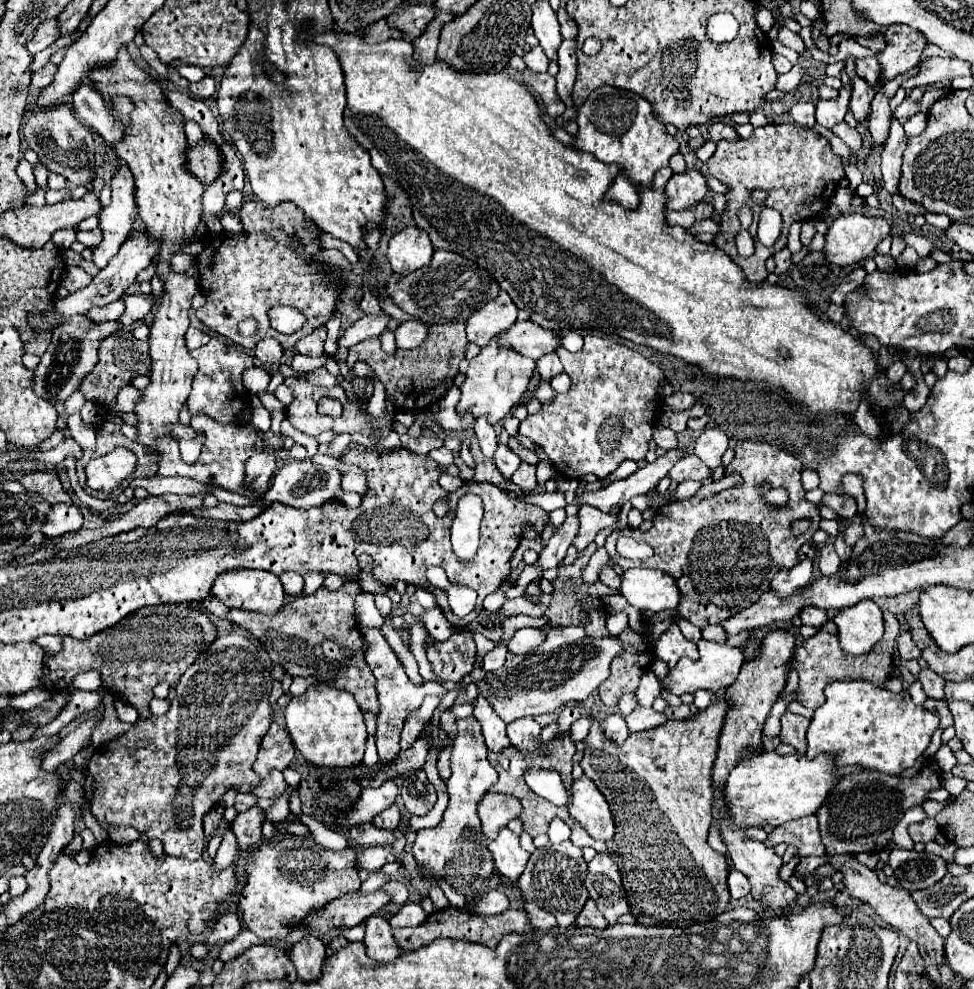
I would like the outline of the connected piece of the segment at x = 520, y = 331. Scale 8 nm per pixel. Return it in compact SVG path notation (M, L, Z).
M515 321L509 329L499 333L497 339L499 339L499 347L515 349L523 357L529 357L535 361L541 355L553 353L561 345L561 341L553 331L547 331L531 321Z

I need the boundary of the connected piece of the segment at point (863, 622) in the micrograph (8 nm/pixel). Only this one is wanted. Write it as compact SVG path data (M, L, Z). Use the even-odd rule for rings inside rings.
M871 599L839 609L833 621L839 627L841 647L851 655L865 655L883 635L883 613Z

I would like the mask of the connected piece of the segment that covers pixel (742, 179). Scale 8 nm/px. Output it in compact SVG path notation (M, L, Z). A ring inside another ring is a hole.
M769 123L765 127L757 127L753 129L753 135L749 139L733 139L733 141L721 139L717 143L713 157L707 161L707 167L709 167L709 173L729 189L725 195L727 207L721 213L721 227L717 231L717 237L711 243L723 249L743 269L745 279L751 283L763 283L767 279L769 273L765 269L765 261L767 257L775 255L779 249L787 245L789 225L795 221L799 223L811 221L817 215L821 215L827 209L831 197L835 195L839 179L845 175L841 157L833 153L829 141L823 135L819 135L813 129L803 129L789 123L783 123L783 125ZM757 189L767 193L765 205L777 209L783 215L783 229L773 247L763 247L757 241L757 221L759 221L761 205L755 205L751 201L751 193ZM741 205L749 205L753 209L753 225L749 227L749 233L755 239L755 253L747 259L737 253L735 241L733 241L741 229L741 223L737 219L737 211L741 209Z

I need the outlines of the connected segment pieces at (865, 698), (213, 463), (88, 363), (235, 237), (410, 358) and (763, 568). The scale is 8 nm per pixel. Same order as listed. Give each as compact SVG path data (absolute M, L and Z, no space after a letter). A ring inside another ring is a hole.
M835 681L825 687L827 701L815 709L809 729L807 729L807 757L813 757L815 753L831 753L837 767L847 765L863 765L863 769L887 773L887 775L901 775L903 771L911 769L917 757L927 749L933 731L939 727L939 715L927 711L921 705L915 705L911 701L911 695L907 691L893 693L881 687L875 687L869 681Z
M199 415L197 419L191 419L193 427L199 427L205 433L205 445L201 449L201 455L197 459L195 465L187 465L181 461L179 455L179 443L169 443L169 447L165 447L165 455L161 455L161 465L159 465L159 475L181 475L181 477L191 477L197 479L201 483L213 483L219 485L223 489L235 491L235 493L243 493L243 495L251 495L253 499L259 499L261 495L255 491L245 489L243 479L245 479L245 461L263 451L263 439L255 433L253 427L249 425L237 425L237 427L221 427L221 423L213 423L213 419L205 419L203 415Z
M73 315L71 319L65 319L65 323L53 331L51 343L49 343L45 355L41 357L41 363L35 369L37 395L41 395L43 399L49 399L51 403L65 401L73 391L79 389L81 379L93 371L93 367L97 363L97 349L99 349L101 341L121 327L123 325L119 321L95 323L93 319L89 319L89 315Z
M245 201L239 209L239 219L243 225L243 233L229 233L229 231L209 233L205 239L203 251L195 257L201 293L207 297L207 303L201 309L197 309L197 317L205 327L227 337L235 345L241 345L243 349L255 349L257 341L261 341L265 337L273 337L283 345L283 349L291 349L301 337L309 335L311 331L325 325L331 319L331 315L335 313L339 295L341 295L343 277L327 275L327 269L325 269L327 265L319 263L317 253L321 251L321 243L319 243L321 229L317 229L313 219L309 219L295 203L285 201L275 207L265 207L261 201ZM276 305L297 308L307 317L305 325L299 331L295 331L293 335L281 335L279 331L275 331L269 325L267 311ZM247 317L253 317L259 323L259 329L253 337L241 337L237 331L239 321L243 321Z
M465 323L433 325L429 327L429 337L419 347L409 351L397 349L395 355L383 353L379 337L365 339L363 343L349 347L347 367L353 369L355 361L365 361L375 371L375 375L383 381L387 397L391 399L395 409L417 413L417 411L429 409L451 389L453 377L459 373L459 363L465 357L465 347L467 347Z
M741 441L735 447L735 457L727 465L727 473L737 471L743 477L743 485L725 489L711 499L699 499L691 497L685 501L671 501L665 503L655 511L653 517L653 527L643 533L643 541L653 547L653 557L641 563L631 563L643 565L643 567L655 567L671 575L679 587L681 601L679 601L679 615L699 629L707 625L717 625L723 623L725 619L737 615L739 611L747 609L753 605L761 593L769 591L769 583L773 575L783 569L783 567L793 567L797 565L797 551L803 543L809 543L813 533L819 529L819 509L817 505L805 501L805 489L801 485L801 461L795 459L791 453L765 445L765 443L751 443L751 441ZM761 487L785 487L789 489L789 503L781 507L779 511L769 509L769 503L761 497ZM797 519L809 519L809 529L801 535L791 533L791 523Z

